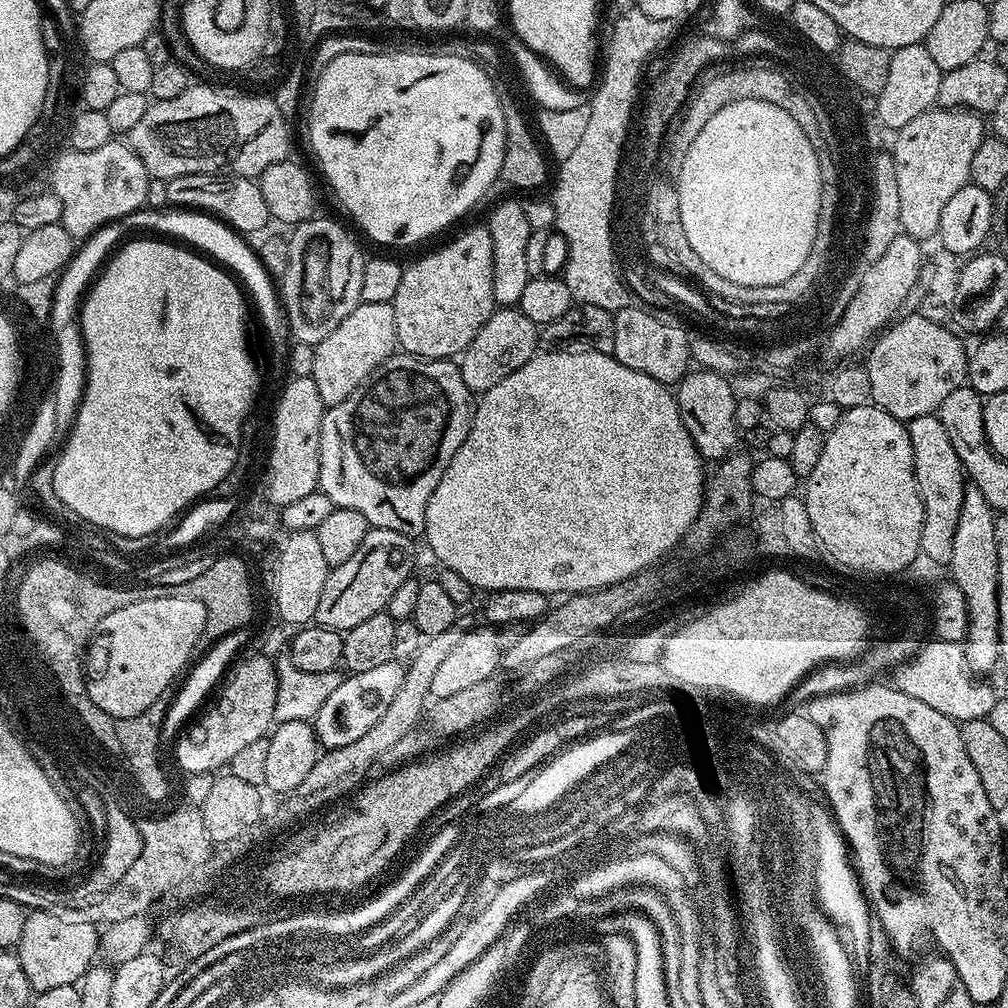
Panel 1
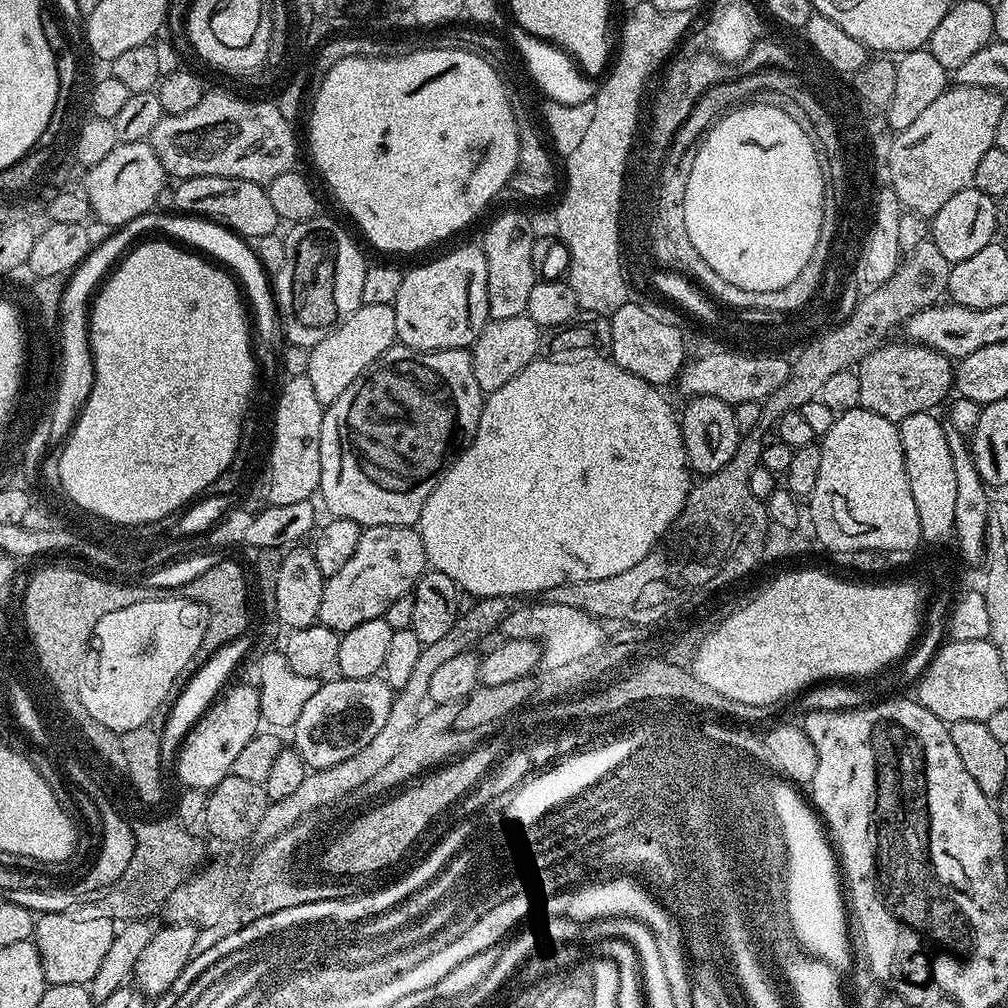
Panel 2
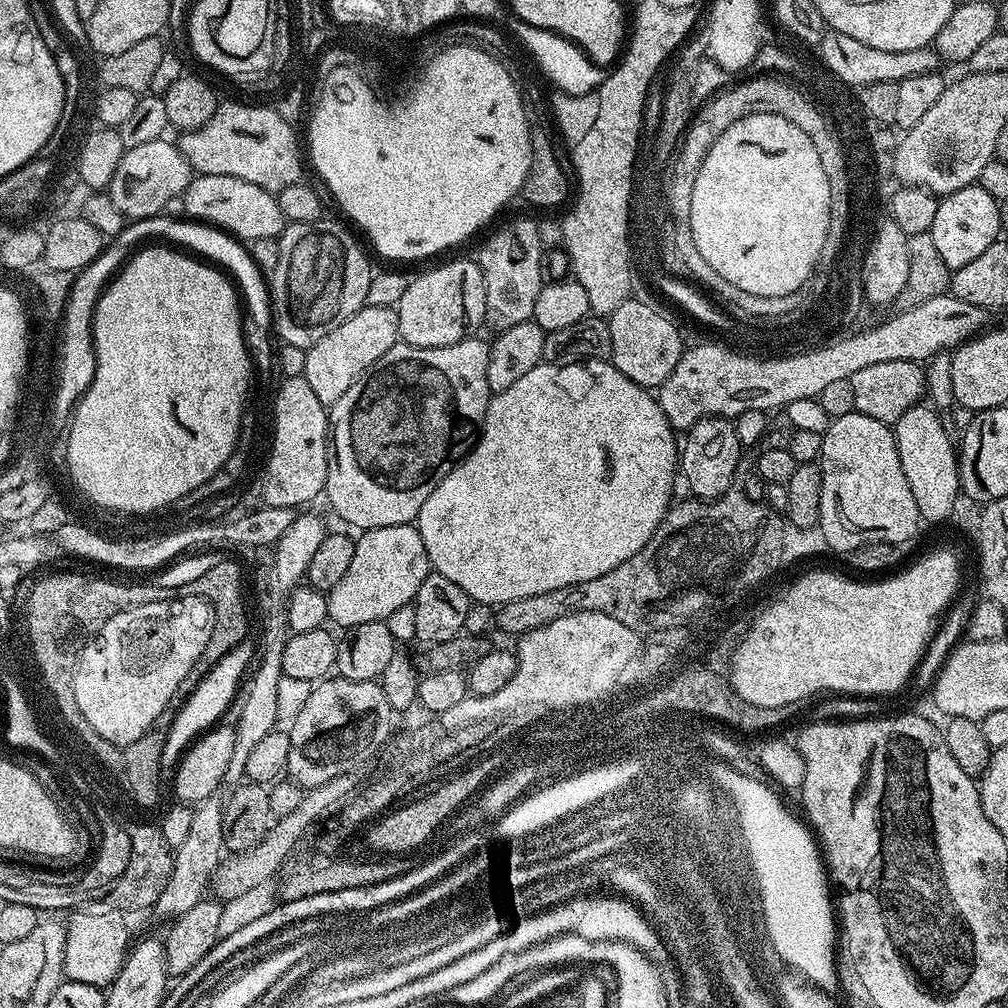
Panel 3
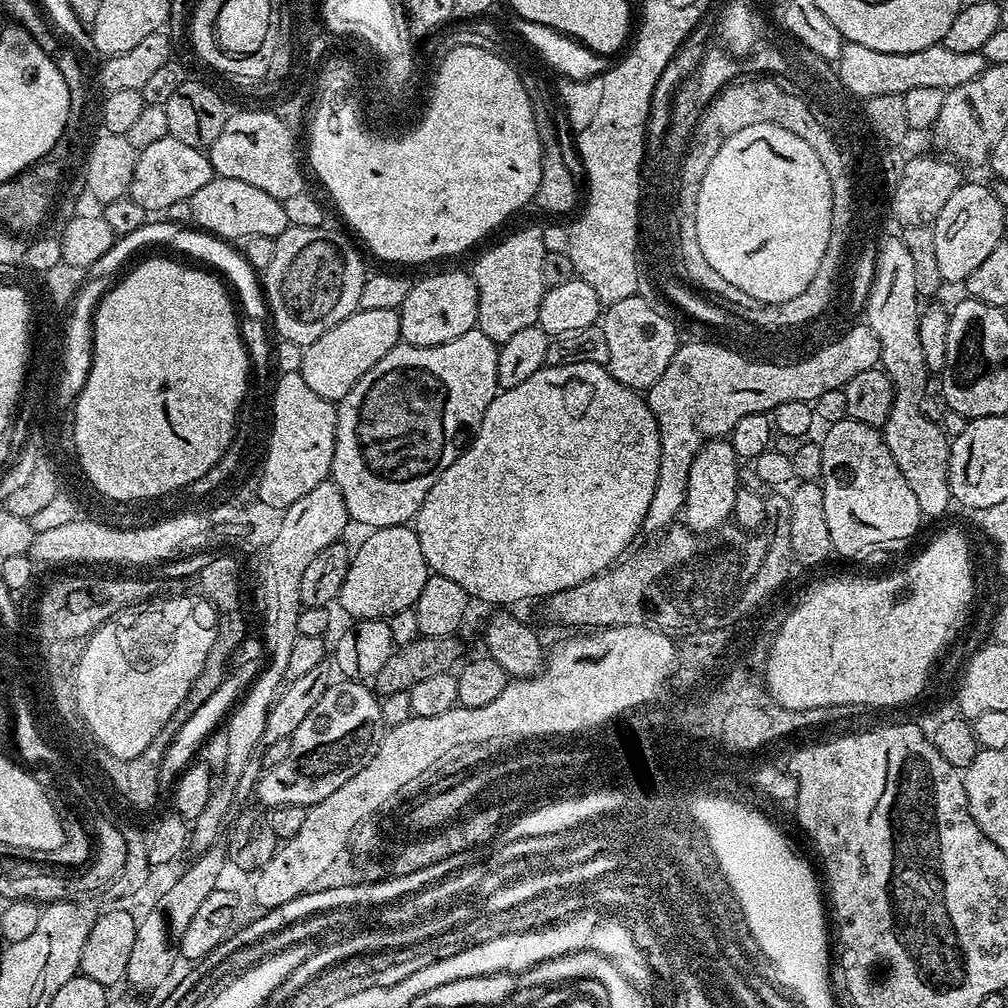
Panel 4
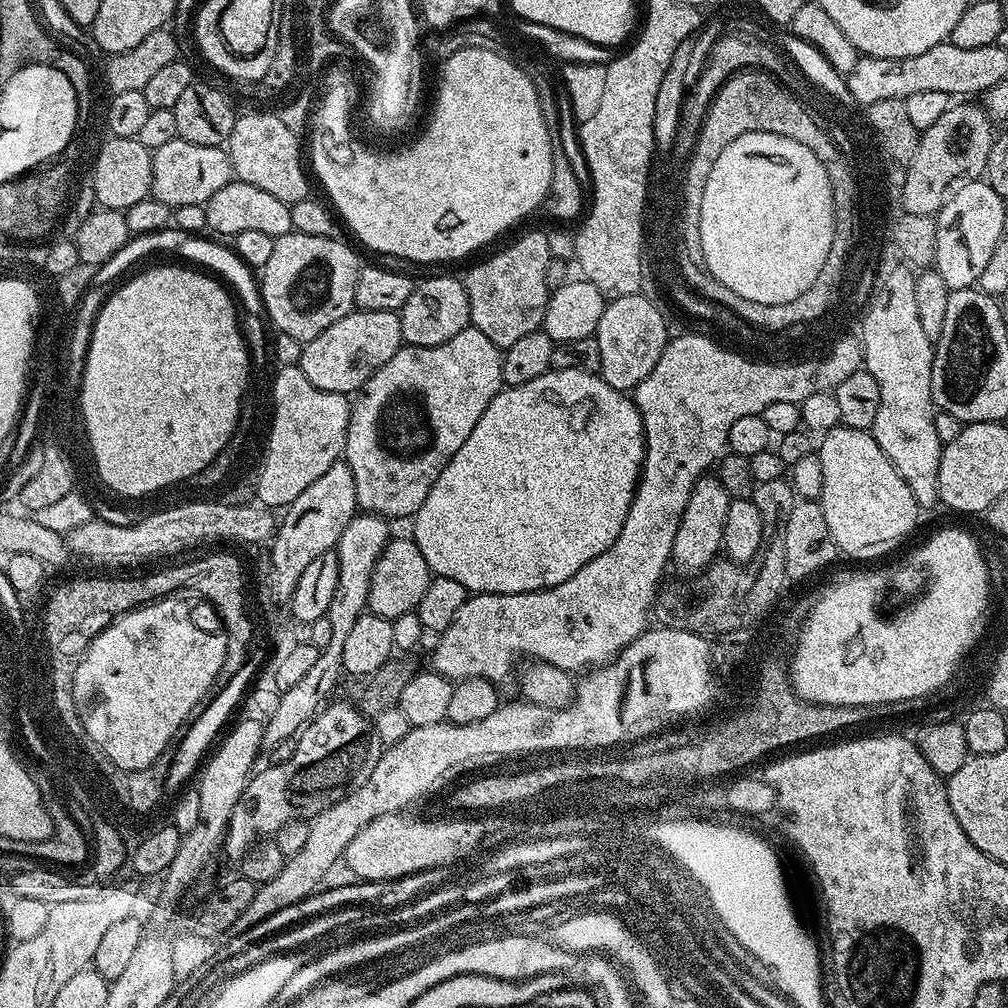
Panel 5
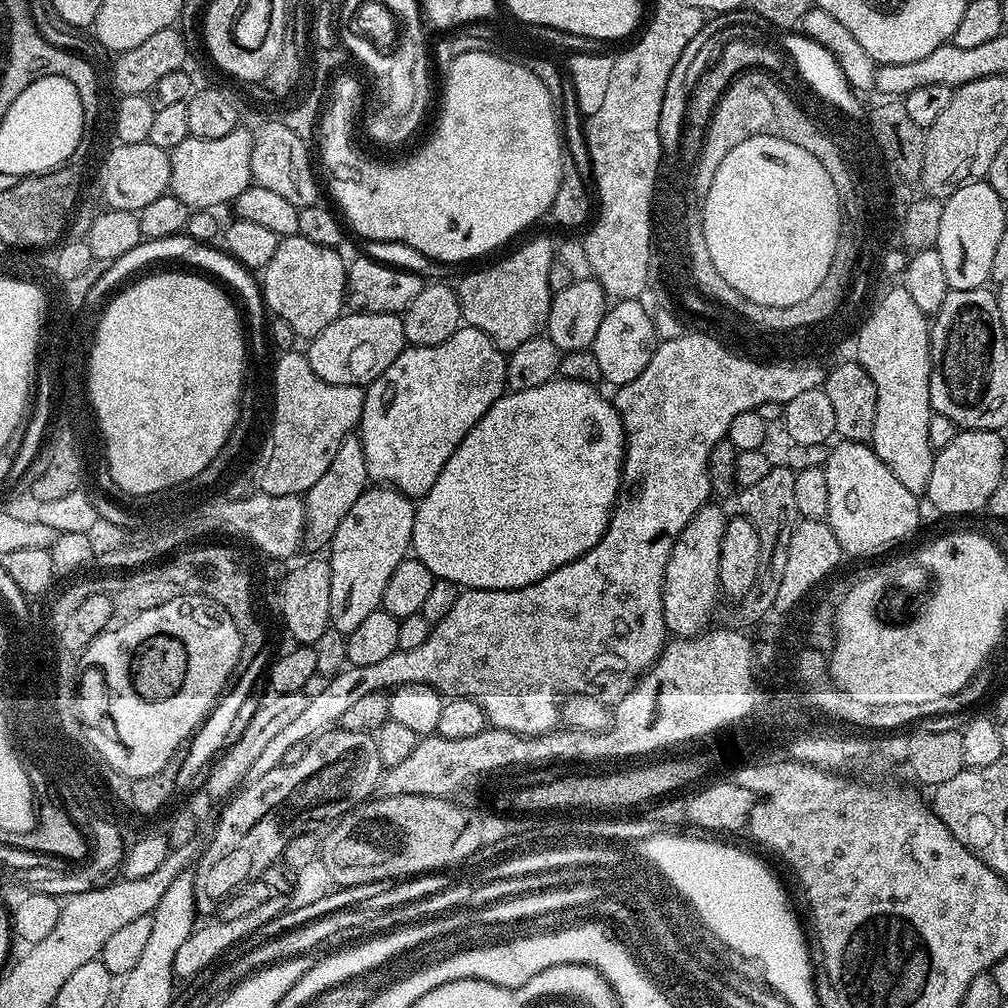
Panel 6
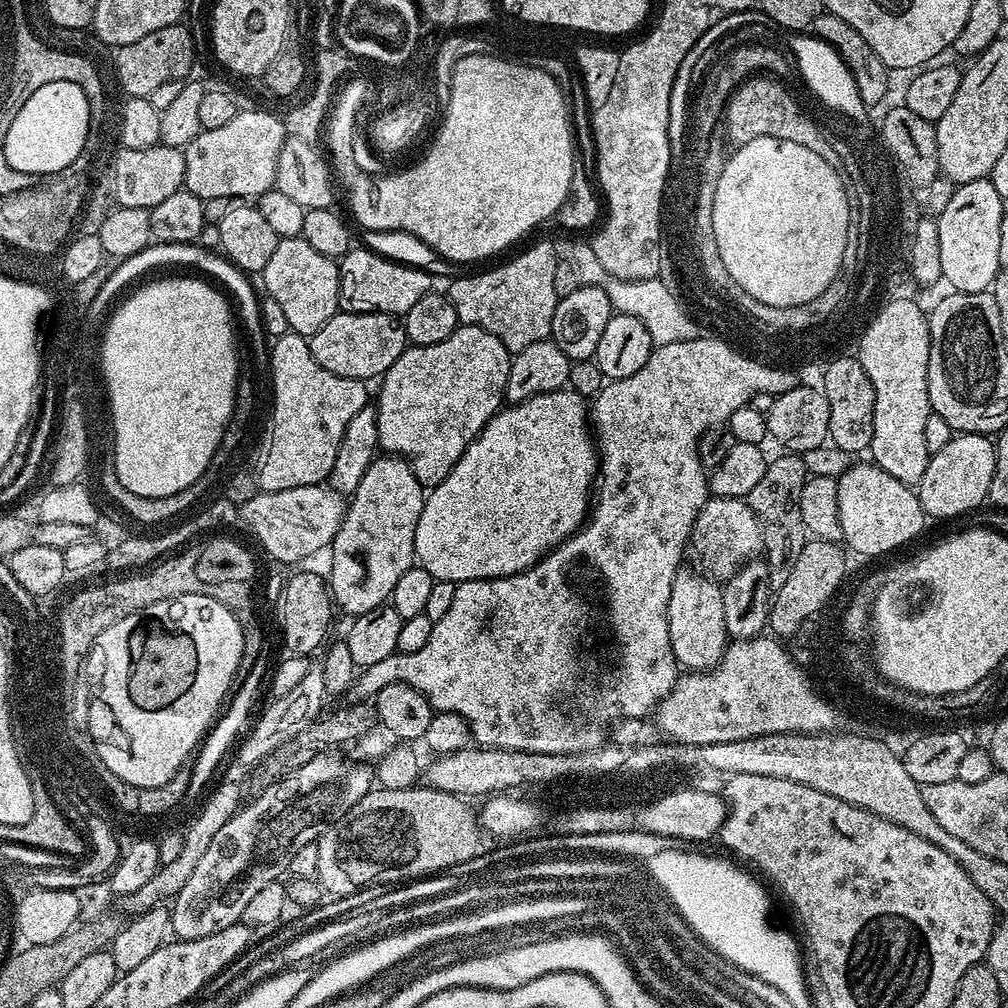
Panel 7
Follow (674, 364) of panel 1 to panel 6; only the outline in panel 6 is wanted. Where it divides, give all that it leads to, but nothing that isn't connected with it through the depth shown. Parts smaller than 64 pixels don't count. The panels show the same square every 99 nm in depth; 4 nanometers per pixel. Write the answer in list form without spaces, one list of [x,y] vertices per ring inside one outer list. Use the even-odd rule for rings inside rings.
[[[639,299],[615,301],[605,311],[602,326],[598,326],[598,334],[594,334],[590,351],[594,358],[598,358],[605,385],[619,386],[634,382],[634,378],[638,378],[638,374],[646,370],[646,362],[650,362],[654,354],[658,343],[656,322],[653,313],[648,313],[640,303]]]

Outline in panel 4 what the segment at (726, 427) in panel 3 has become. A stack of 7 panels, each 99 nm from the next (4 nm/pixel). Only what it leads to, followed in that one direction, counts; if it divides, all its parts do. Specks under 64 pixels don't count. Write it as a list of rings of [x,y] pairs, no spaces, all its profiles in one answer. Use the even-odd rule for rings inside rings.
[[[721,438],[718,440],[705,440],[702,450],[694,458],[694,462],[688,471],[688,485],[686,486],[686,498],[682,509],[683,523],[691,532],[710,534],[715,528],[722,528],[729,523],[732,511],[734,510],[734,494],[742,486],[741,465],[731,439]]]

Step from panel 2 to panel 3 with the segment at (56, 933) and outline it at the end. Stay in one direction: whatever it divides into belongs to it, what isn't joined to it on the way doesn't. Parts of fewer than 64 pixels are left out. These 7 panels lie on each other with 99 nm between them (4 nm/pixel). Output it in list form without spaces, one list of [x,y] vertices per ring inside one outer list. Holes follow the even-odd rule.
[[[80,912],[66,920],[64,975],[68,980],[107,989],[118,978],[130,951],[129,917],[122,912]]]

